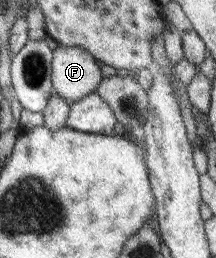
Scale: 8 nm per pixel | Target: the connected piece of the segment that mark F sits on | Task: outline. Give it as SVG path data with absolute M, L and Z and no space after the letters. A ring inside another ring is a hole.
M58 45L53 53L54 93L72 103L96 91L103 77L97 60L87 50Z

